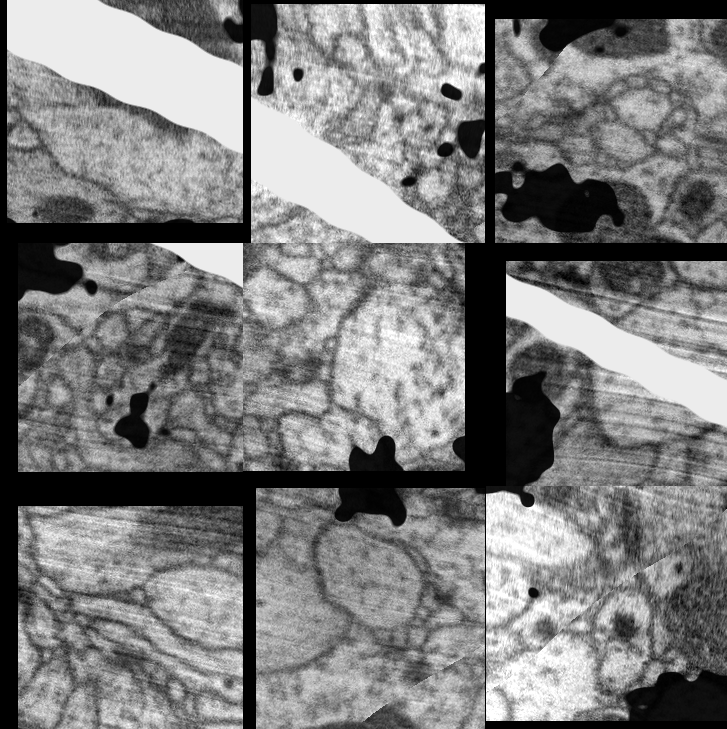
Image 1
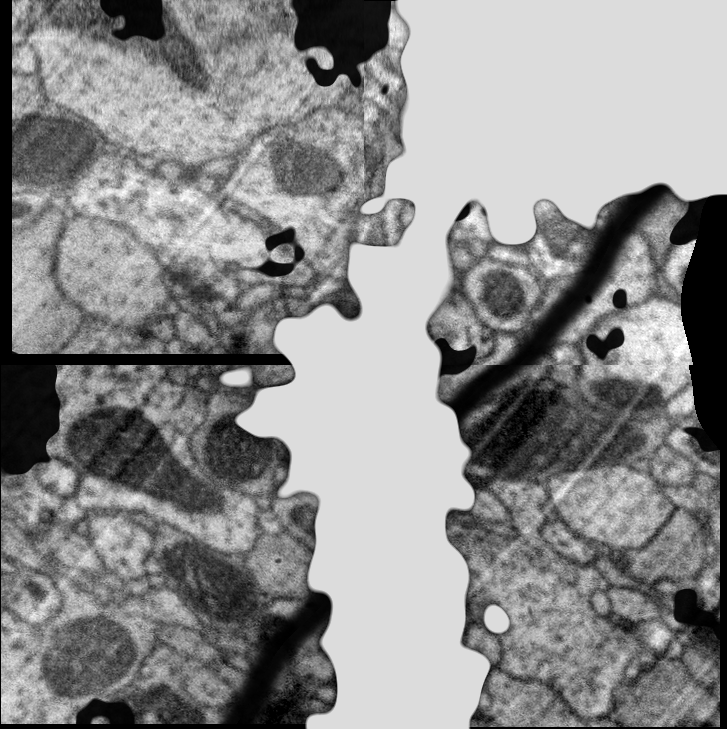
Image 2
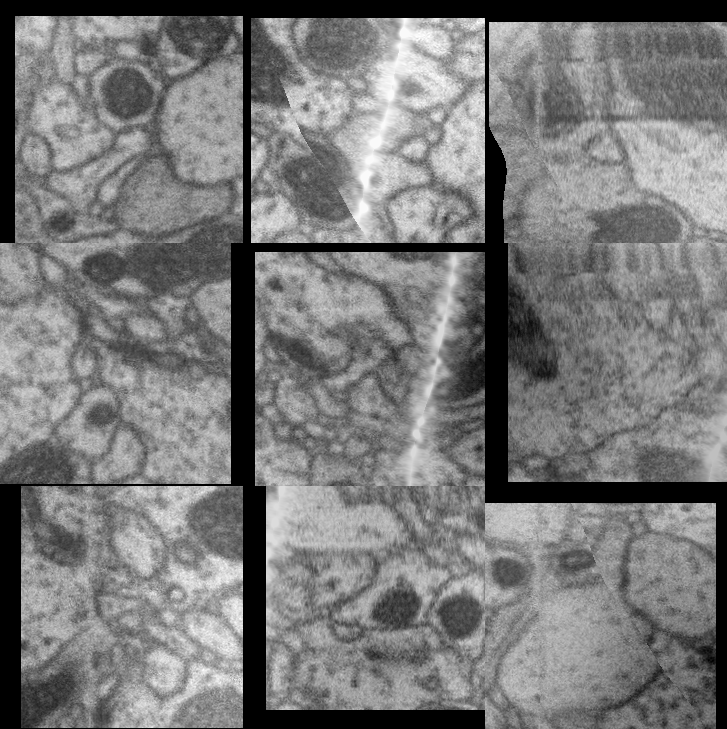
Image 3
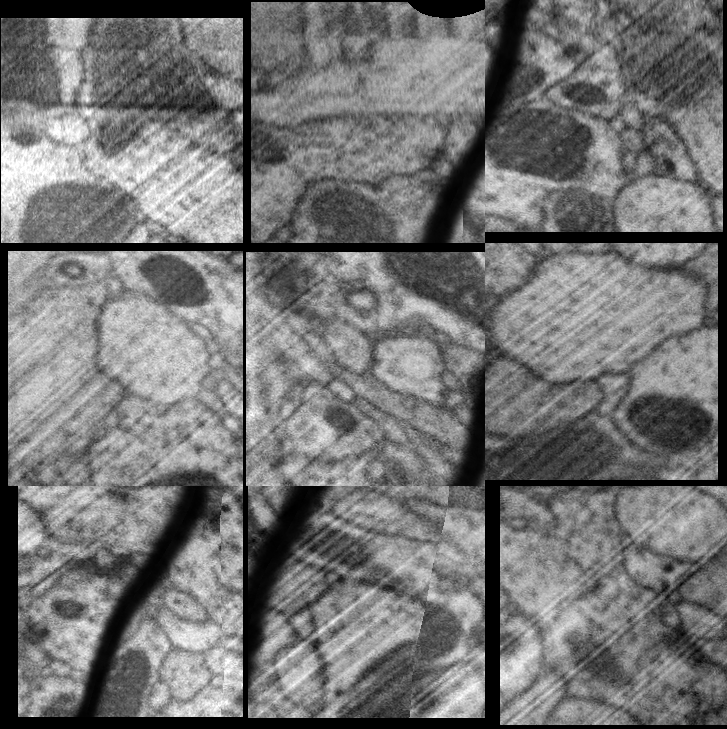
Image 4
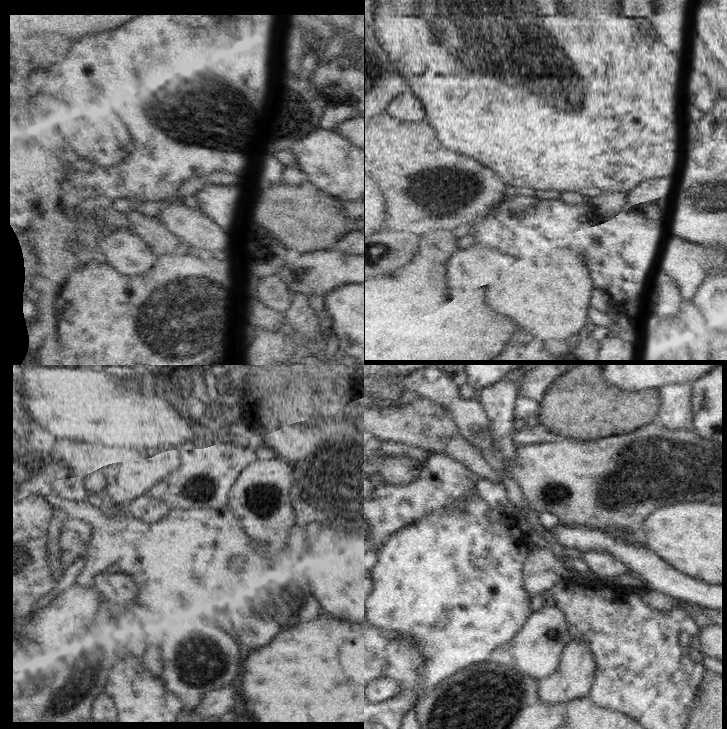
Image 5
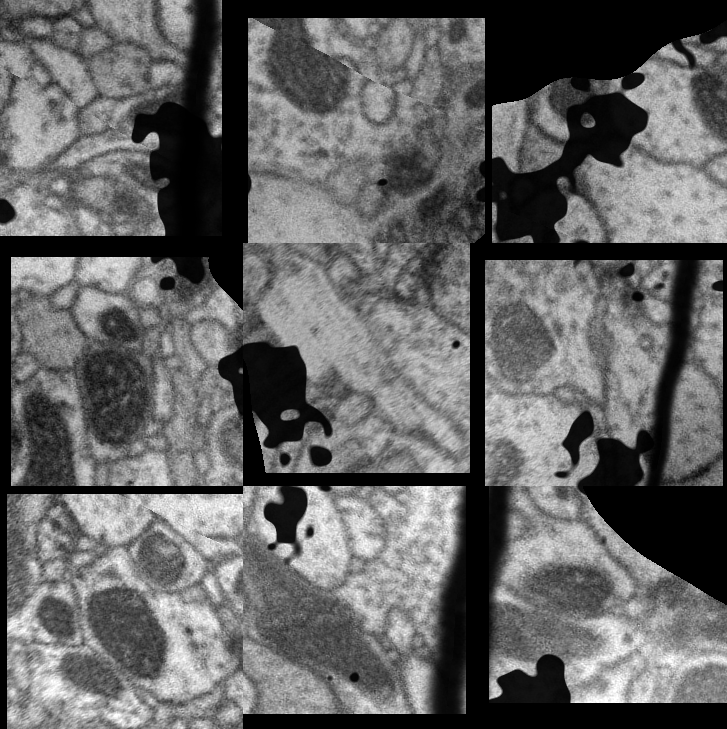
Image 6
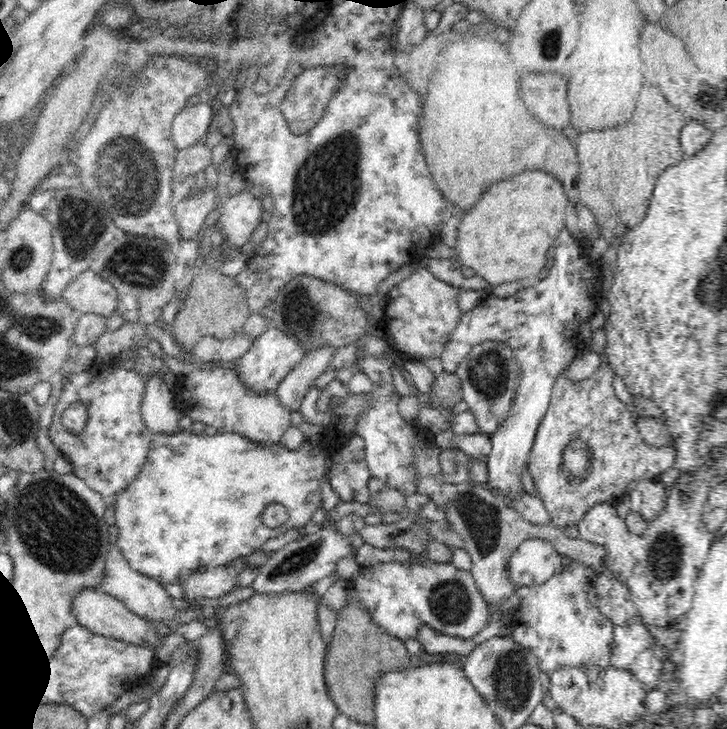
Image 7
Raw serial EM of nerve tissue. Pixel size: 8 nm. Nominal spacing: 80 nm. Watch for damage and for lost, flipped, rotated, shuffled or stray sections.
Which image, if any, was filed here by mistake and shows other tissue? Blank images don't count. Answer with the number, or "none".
none

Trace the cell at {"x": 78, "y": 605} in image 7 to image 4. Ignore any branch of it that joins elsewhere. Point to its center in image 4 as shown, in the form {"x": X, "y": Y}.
{"x": 529, "y": 711}

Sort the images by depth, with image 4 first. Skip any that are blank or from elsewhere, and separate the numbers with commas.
4, 6, 2, 3, 5, 1, 7

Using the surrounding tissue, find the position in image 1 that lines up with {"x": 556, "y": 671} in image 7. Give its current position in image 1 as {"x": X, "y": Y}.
{"x": 599, "y": 694}

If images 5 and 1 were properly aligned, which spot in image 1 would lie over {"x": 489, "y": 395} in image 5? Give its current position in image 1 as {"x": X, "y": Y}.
{"x": 236, "y": 420}

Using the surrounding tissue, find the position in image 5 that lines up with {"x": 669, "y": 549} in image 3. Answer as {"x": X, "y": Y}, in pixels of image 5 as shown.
{"x": 490, "y": 268}

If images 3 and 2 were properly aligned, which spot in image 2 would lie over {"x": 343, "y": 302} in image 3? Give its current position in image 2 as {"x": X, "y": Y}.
{"x": 248, "y": 237}

